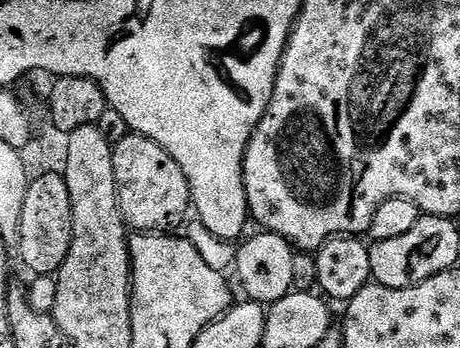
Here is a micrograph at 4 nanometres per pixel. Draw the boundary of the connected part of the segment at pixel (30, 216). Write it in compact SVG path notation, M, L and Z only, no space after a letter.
M50 174L41 176L38 180L32 180L29 182L27 195L24 196L23 211L20 213L16 254L22 257L22 262L31 270L31 275L54 276L64 264L68 256L68 248L72 248L72 200L68 196L65 177Z

